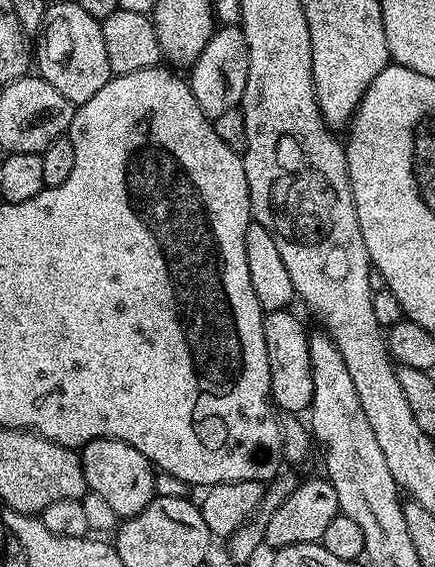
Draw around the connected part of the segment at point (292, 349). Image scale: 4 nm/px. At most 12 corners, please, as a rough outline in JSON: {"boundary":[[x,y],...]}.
{"boundary":[[292,310],[263,321],[269,390],[281,411],[313,396],[310,332]]}

